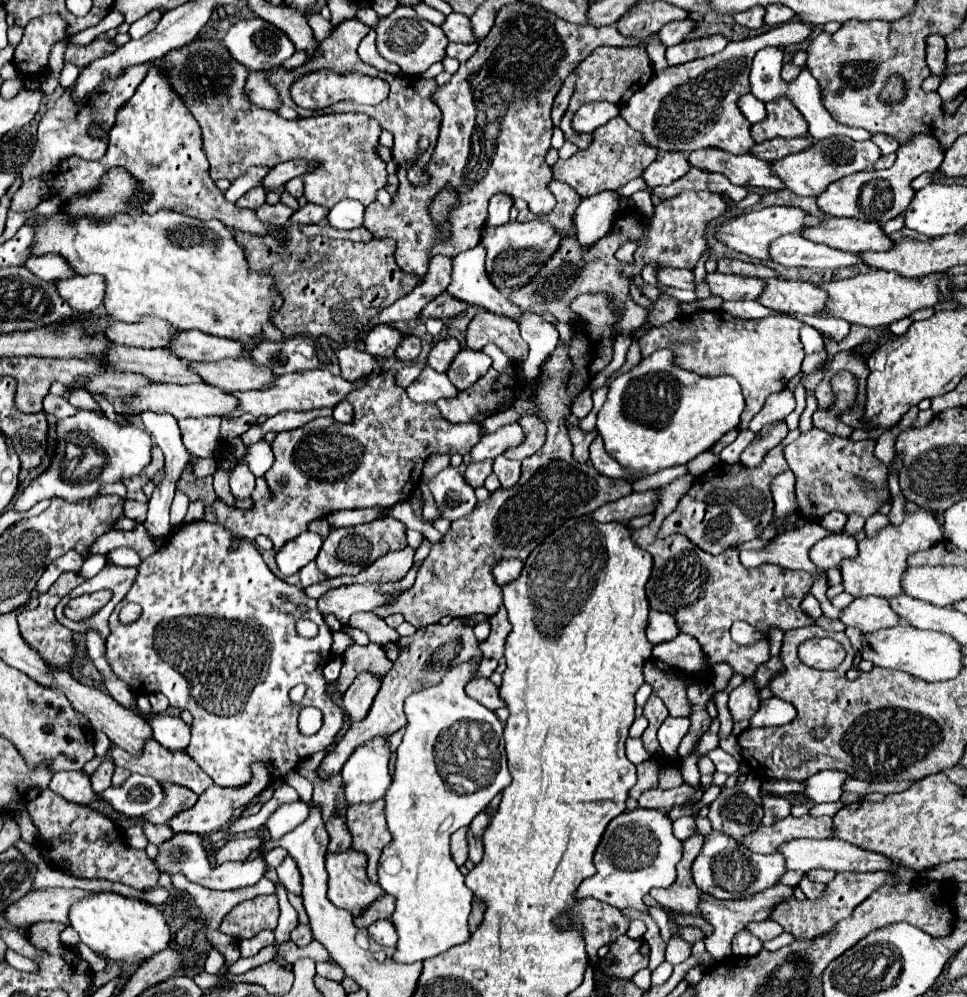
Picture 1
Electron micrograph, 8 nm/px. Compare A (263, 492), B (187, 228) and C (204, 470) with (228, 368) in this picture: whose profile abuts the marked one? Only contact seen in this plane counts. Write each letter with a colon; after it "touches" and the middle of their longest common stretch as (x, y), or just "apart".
A: apart
B: apart
C: apart

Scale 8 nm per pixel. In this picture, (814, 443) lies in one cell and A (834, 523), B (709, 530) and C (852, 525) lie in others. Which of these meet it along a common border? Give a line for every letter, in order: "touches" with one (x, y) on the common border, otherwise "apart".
A: touches (833, 512)
B: touches (784, 454)
C: touches (857, 515)

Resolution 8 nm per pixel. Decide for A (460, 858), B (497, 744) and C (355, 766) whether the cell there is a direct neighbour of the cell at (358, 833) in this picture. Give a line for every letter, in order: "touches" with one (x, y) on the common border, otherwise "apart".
A: apart
B: touches (385, 845)
C: touches (365, 803)

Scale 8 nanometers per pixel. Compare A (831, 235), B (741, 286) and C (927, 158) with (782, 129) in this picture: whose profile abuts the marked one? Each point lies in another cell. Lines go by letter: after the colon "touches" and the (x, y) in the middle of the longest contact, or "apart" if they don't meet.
A: apart
B: apart
C: apart

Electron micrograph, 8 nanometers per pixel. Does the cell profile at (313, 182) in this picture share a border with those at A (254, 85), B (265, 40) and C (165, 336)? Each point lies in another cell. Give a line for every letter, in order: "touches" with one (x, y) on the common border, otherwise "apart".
A: touches (248, 98)
B: touches (232, 56)
C: apart

